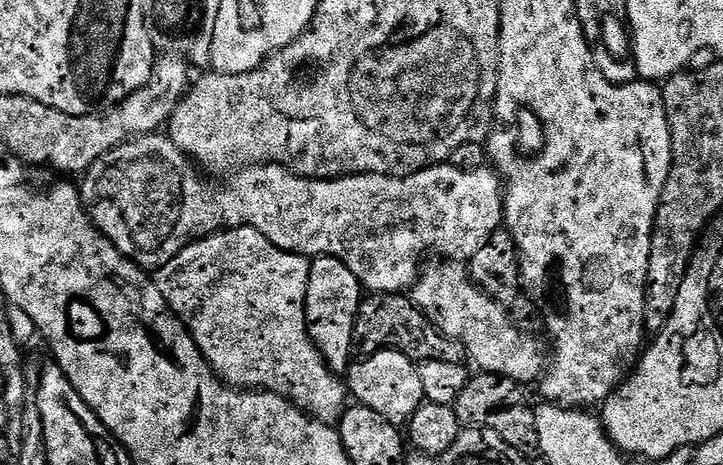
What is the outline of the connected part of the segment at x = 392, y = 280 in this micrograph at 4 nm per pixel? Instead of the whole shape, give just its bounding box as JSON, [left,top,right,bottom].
[94,134,506,294]

